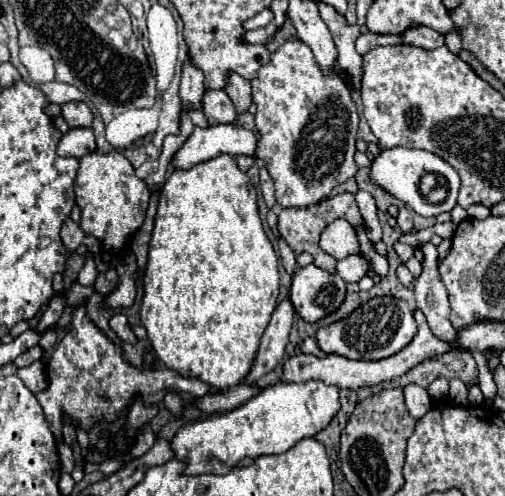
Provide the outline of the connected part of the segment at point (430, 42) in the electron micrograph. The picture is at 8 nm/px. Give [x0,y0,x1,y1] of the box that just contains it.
[401,26,445,50]

